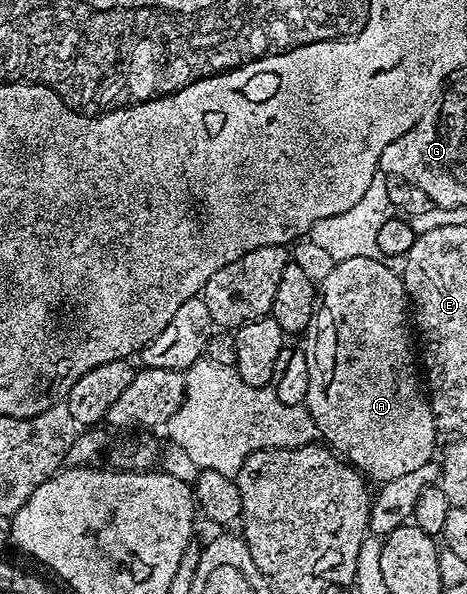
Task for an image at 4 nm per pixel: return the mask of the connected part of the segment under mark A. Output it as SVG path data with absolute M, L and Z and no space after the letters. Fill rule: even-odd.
M350 257L337 262L336 267L326 277L326 281L318 291L318 306L314 320L314 332L316 340L310 346L308 356L308 368L310 369L310 389L306 406L312 419L316 423L316 430L322 436L323 442L339 453L351 466L359 469L369 480L380 479L381 484L386 484L394 477L403 477L405 473L414 473L422 465L433 462L432 450L436 447L437 420L432 414L432 405L422 386L422 371L418 366L418 351L414 346L414 335L410 330L410 300L408 290L404 287L404 281L399 270L396 271L386 264L380 263L379 258Z

